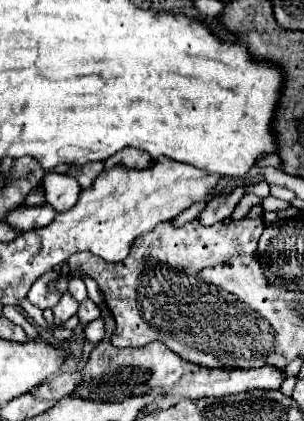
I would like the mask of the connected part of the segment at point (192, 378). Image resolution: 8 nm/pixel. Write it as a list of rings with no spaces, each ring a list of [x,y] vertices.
[[[113,316],[103,318],[107,322],[105,338],[91,350],[89,360],[79,372],[79,384],[75,388],[75,396],[83,400],[97,402],[121,402],[133,396],[147,394],[153,388],[163,390],[163,398],[173,398],[177,404],[183,398],[203,398],[203,396],[227,396],[245,390],[279,390],[283,382],[283,370],[273,366],[263,368],[217,368],[209,370],[205,366],[197,366],[193,362],[185,362],[179,354],[173,354],[165,344],[151,342],[143,348],[121,348],[117,350],[111,344],[111,334],[115,330]]]

